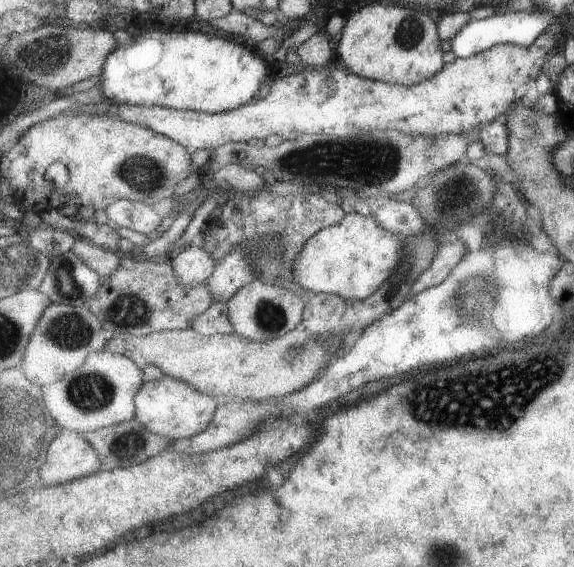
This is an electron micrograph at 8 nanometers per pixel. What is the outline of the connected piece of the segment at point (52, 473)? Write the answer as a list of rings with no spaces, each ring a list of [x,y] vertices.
[[[63,429],[54,440],[47,448],[47,460],[41,472],[47,484],[63,484],[101,470],[99,452],[81,433]]]

